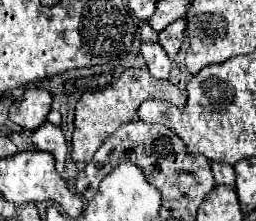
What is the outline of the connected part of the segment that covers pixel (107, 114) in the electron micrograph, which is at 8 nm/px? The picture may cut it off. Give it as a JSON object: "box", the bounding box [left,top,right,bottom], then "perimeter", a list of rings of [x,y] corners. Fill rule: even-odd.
{"box":[71,68,187,164],"perimeter":[[[127,68],[111,86],[97,92],[83,92],[77,106],[75,106],[75,130],[73,130],[73,150],[71,160],[79,164],[87,164],[93,160],[93,154],[99,150],[99,146],[109,138],[119,126],[133,122],[137,118],[137,108],[143,100],[155,98],[155,100],[167,100],[177,108],[183,108],[187,98],[181,94],[181,90],[171,84],[157,80],[149,74],[147,68]]]}

